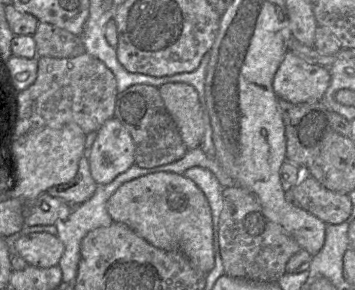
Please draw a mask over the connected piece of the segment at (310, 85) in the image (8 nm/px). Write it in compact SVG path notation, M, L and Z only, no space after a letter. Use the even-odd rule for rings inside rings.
M288 51L273 79L273 90L279 99L293 104L318 102L331 82L330 69L310 64Z

